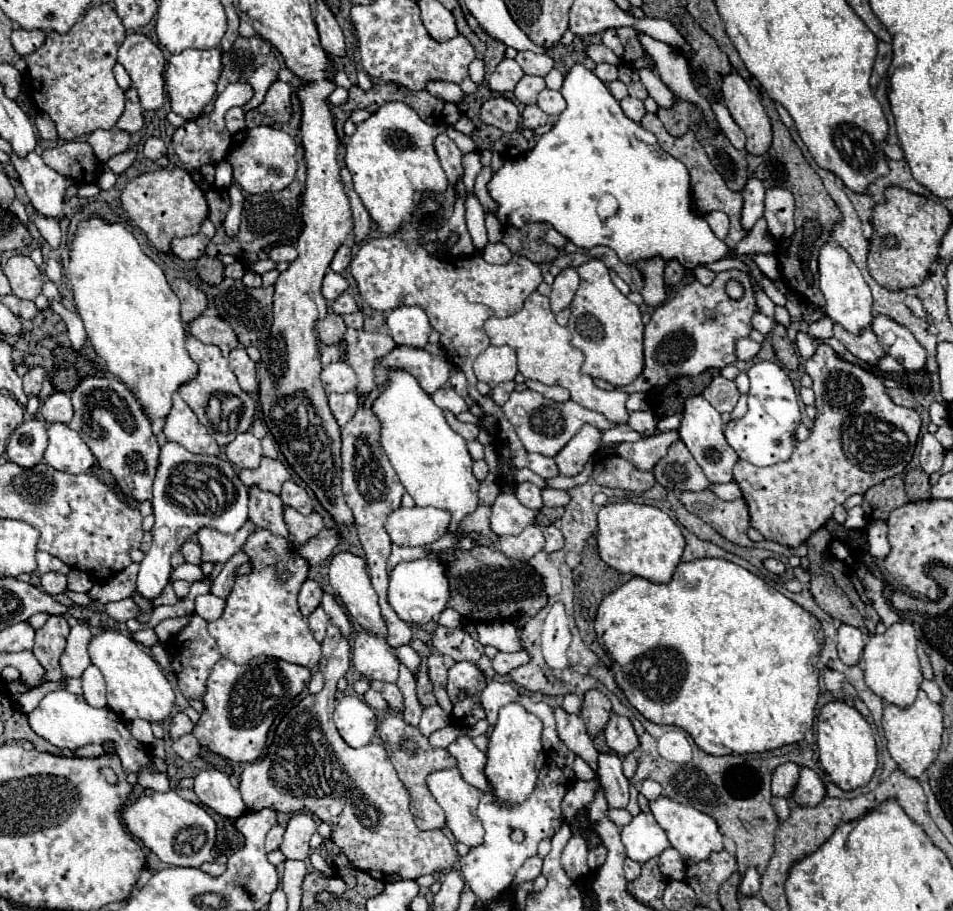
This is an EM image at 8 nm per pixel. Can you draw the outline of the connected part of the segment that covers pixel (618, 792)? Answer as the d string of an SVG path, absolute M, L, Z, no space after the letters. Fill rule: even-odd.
M616 753L598 755L598 779L608 801L608 807L624 809L628 805L628 779L622 773L622 761Z

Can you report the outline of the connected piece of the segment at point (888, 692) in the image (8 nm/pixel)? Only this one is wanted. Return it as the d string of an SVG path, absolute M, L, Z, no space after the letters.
M898 621L890 625L882 635L876 633L866 637L862 661L864 661L864 681L878 697L900 707L908 707L914 703L922 683L922 671L916 655L916 627L912 623Z

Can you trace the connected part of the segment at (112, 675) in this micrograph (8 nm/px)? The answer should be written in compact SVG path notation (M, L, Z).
M104 631L96 637L92 637L88 645L88 653L92 663L102 671L106 679L106 699L108 707L118 713L124 721L134 719L146 719L150 723L164 723L170 713L176 699L176 693L162 671L162 667L156 663L156 659L134 639L120 635L118 631Z

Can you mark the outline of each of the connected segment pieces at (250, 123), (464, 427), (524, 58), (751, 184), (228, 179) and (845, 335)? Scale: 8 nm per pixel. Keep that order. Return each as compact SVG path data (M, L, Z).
M274 81L270 85L262 105L258 109L250 109L246 113L246 127L258 127L258 125L276 125L276 123L286 123L292 115L292 105L290 105L290 85L282 81Z
M444 411L446 413L446 419L448 419L448 423L450 423L450 427L456 431L456 433L460 433L466 441L472 441L472 439L476 439L478 437L478 433L480 433L480 429L476 427L476 425L470 425L470 423L460 423L452 413L448 413L448 411Z
M518 51L516 61L520 63L520 67L524 69L526 75L540 75L540 77L546 77L548 71L550 71L552 65L554 65L552 57L548 57L546 53L536 55L536 53L532 53L532 51Z
M750 177L742 195L744 195L744 209L742 209L742 225L746 229L752 229L754 223L764 213L764 183L756 177Z
M222 161L216 167L216 181L214 181L214 185L218 189L228 189L232 185L232 169L230 169L230 163L228 161Z
M834 323L834 337L836 337L852 355L856 355L858 359L866 361L868 365L876 365L878 359L884 355L882 347L880 347L880 343L878 343L878 339L874 337L874 333L872 333L870 327L862 329L858 335L854 335L854 333L846 331L842 325Z

